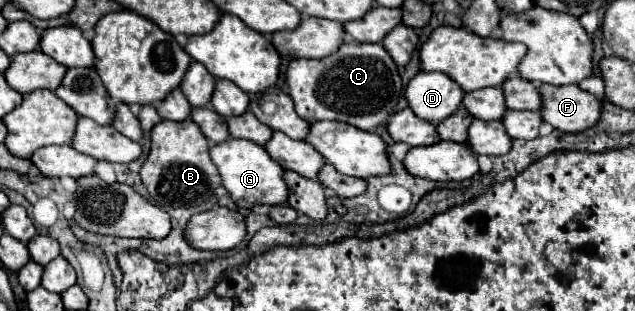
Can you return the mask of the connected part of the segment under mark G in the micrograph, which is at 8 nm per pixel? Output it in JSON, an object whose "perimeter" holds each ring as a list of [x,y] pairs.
{"perimeter":[[[230,138],[210,148],[210,158],[218,166],[222,184],[226,186],[226,190],[232,194],[232,200],[240,208],[252,208],[252,204],[256,202],[274,206],[274,204],[284,204],[288,200],[284,168],[276,160],[272,160],[272,156],[264,150],[266,150],[264,146],[238,138]]]}

